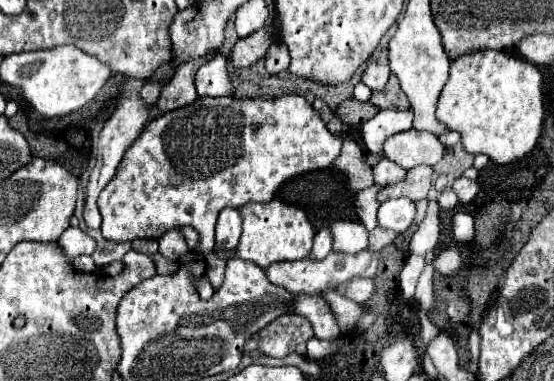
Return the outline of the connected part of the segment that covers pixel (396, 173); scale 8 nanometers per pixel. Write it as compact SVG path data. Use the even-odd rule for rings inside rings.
M386 157L374 167L374 183L382 185L382 187L398 183L400 179L404 179L404 175L406 175L406 171L400 169L396 163L388 161Z

